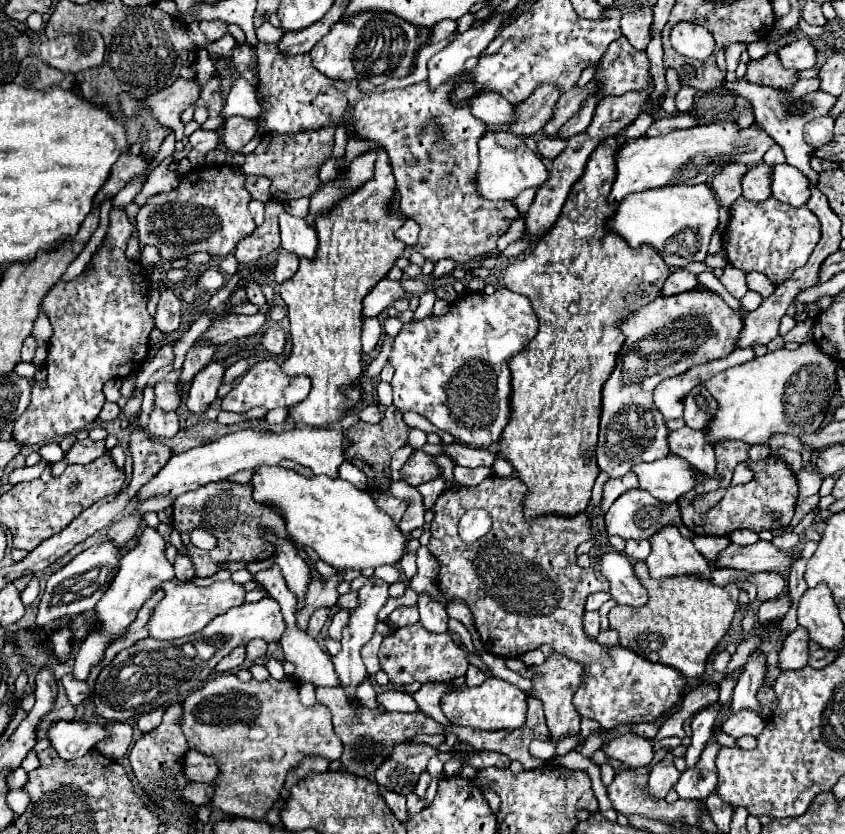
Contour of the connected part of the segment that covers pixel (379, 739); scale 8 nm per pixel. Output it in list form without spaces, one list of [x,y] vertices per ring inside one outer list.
[[[317,688],[317,702],[325,704],[331,714],[333,714],[333,728],[335,734],[341,738],[345,750],[341,756],[343,768],[351,774],[357,776],[369,776],[371,772],[375,772],[379,768],[379,764],[383,764],[383,760],[387,760],[387,756],[391,754],[393,746],[399,742],[405,742],[407,738],[419,734],[419,732],[427,732],[427,734],[439,734],[445,732],[445,728],[441,724],[435,724],[433,718],[423,716],[421,712],[415,714],[401,714],[401,712],[385,712],[381,706],[377,710],[369,710],[367,706],[361,706],[357,712],[351,708],[351,704],[345,698],[345,692],[341,688]]]

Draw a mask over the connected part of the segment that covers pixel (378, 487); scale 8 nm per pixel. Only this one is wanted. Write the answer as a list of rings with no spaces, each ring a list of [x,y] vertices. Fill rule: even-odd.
[[[389,406],[379,424],[367,424],[359,420],[355,426],[351,426],[345,432],[345,436],[349,442],[349,446],[345,448],[345,460],[359,466],[367,474],[367,490],[369,492],[383,492],[383,490],[387,492],[391,486],[391,478],[385,474],[385,470],[391,464],[391,454],[399,450],[401,446],[405,446],[409,440],[409,426],[403,422],[403,414],[395,406]]]

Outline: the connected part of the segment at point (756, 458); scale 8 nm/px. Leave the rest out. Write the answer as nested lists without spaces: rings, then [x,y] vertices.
[[[767,444],[754,445],[750,448],[748,455],[751,462],[759,462],[770,455],[770,447]]]

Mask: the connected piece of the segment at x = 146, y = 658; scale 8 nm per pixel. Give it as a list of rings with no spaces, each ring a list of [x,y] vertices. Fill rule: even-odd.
[[[265,596],[259,602],[245,602],[237,608],[227,610],[225,614],[211,620],[211,624],[203,628],[203,632],[195,632],[195,636],[187,636],[183,640],[155,640],[149,636],[145,640],[139,640],[131,648],[119,652],[99,672],[93,692],[95,710],[109,722],[125,722],[139,714],[167,708],[179,702],[185,692],[193,692],[195,688],[199,688],[215,670],[217,662],[233,648],[247,644],[253,638],[263,638],[269,644],[279,642],[283,630],[285,622],[277,600]]]

